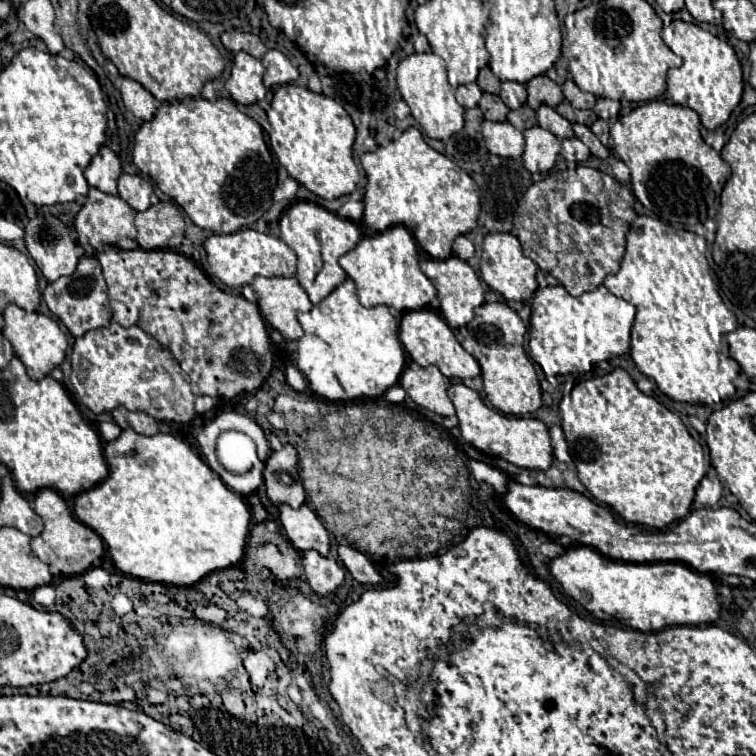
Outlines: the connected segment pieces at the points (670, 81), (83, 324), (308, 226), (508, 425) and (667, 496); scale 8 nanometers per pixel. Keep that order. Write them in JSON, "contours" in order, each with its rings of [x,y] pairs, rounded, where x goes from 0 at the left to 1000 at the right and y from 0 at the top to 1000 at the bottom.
{"contours":[[[[890,25],[882,36],[877,36],[877,54],[893,73],[903,78],[901,89],[885,91],[882,97],[882,127],[896,139],[914,142],[925,152],[933,171],[948,171],[964,157],[983,123],[980,83],[972,67],[938,41],[901,25]]],[[[110,337],[102,348],[102,358],[97,364],[81,366],[65,374],[57,385],[57,396],[70,417],[75,417],[83,430],[99,443],[107,446],[120,435],[131,435],[147,425],[147,406],[142,396],[142,377],[134,361],[131,343],[126,337]]],[[[393,266],[380,279],[374,279],[372,292],[372,316],[390,332],[393,337],[393,372],[409,390],[411,401],[419,403],[427,398],[446,377],[451,377],[459,369],[459,361],[448,353],[446,343],[467,329],[478,319],[478,300],[462,290],[451,290],[448,284],[409,269],[409,266]]],[[[612,507],[597,509],[591,515],[591,522],[602,536],[604,554],[607,554],[607,567],[610,567],[610,575],[618,586],[623,586],[626,591],[631,591],[631,594],[636,594],[647,602],[663,604],[663,607],[684,615],[684,618],[692,618],[692,620],[716,620],[716,623],[721,623],[721,620],[729,618],[731,591],[729,591],[726,567],[721,565],[718,557],[705,554],[705,552],[702,554],[671,552],[671,549],[644,538],[639,533],[639,528],[634,525],[634,520],[620,515]]],[[[813,488],[758,512],[750,533],[739,536],[742,565],[761,610],[766,636],[798,668],[813,673],[829,692],[851,692],[866,700],[903,687],[919,657],[919,644],[933,631],[937,611],[930,591],[919,583],[903,557],[864,525],[848,520],[827,488]]]]}

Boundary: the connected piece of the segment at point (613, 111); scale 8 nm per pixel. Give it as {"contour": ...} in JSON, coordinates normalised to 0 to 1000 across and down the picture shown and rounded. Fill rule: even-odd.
{"contour":[[[791,130],[784,146],[791,156],[806,159],[807,156],[819,152],[821,139],[817,134],[812,134],[804,130]]]}

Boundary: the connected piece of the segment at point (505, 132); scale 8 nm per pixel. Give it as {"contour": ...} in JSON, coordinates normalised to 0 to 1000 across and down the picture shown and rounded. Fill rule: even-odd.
{"contour":[[[639,160],[636,173],[642,181],[642,192],[652,205],[660,208],[689,208],[694,187],[692,176],[681,171],[673,160]]]}

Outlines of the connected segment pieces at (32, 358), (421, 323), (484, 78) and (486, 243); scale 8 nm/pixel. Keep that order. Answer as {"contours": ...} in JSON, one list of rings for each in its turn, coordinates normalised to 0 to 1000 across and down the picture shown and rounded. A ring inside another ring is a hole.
{"contours":[[[[12,401],[7,406],[4,419],[7,419],[7,433],[1,440],[7,448],[12,448],[20,470],[30,478],[30,483],[33,483],[33,488],[44,504],[54,504],[60,496],[65,496],[73,485],[81,483],[81,478],[86,475],[89,446],[78,435],[73,422],[67,422],[57,414],[49,414],[49,411],[38,414],[38,411],[22,406],[20,401]]],[[[554,409],[554,411],[538,411],[530,422],[528,430],[528,448],[536,459],[536,464],[544,470],[544,475],[549,480],[554,480],[557,485],[567,485],[567,483],[578,483],[581,491],[589,499],[607,499],[607,501],[618,501],[618,499],[628,499],[636,493],[634,480],[628,478],[626,470],[620,470],[610,454],[602,448],[599,438],[594,435],[594,430],[586,425],[583,417],[565,411],[565,409]]],[[[639,89],[639,91],[634,94],[631,112],[634,112],[639,120],[644,120],[644,123],[660,123],[660,110],[663,110],[663,107],[649,97],[647,89]]],[[[647,308],[639,316],[639,337],[636,337],[636,366],[652,382],[660,385],[671,398],[697,398],[710,382],[708,361],[710,351],[692,337],[687,316],[679,308]]]]}

